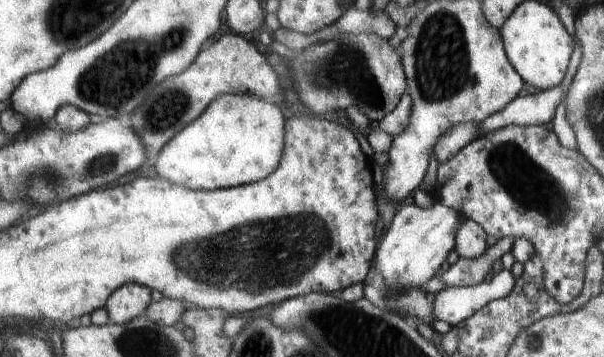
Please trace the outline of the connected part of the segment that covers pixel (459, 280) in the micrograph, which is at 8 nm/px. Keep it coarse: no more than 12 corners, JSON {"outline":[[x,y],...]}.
{"outline":[[501,239],[477,259],[459,258],[439,276],[445,288],[479,285],[495,259],[511,251]]}

